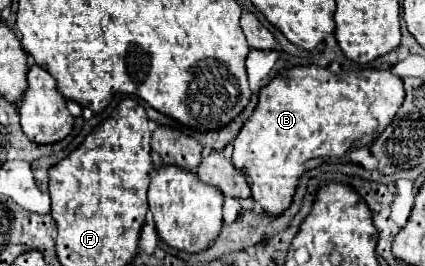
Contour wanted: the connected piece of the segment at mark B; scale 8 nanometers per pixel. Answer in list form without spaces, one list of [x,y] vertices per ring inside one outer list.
[[[292,66],[260,90],[258,104],[242,124],[232,162],[250,178],[252,198],[268,212],[284,212],[294,196],[298,178],[314,166],[302,166],[310,158],[344,162],[350,150],[370,146],[392,122],[404,102],[404,82],[390,70],[366,68],[340,76],[320,66]]]

